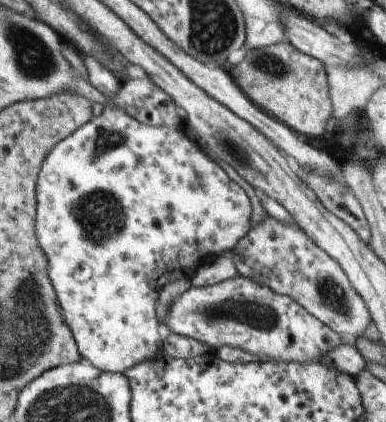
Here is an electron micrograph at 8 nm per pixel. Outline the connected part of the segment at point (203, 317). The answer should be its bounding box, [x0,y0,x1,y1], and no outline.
[164,275,348,364]

